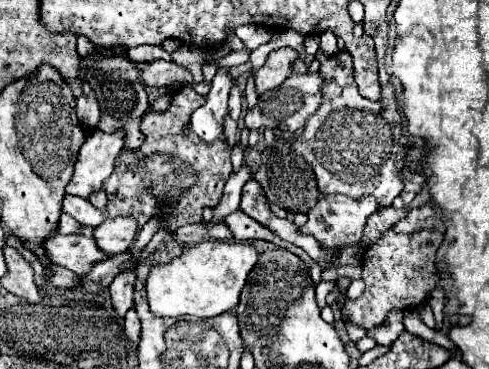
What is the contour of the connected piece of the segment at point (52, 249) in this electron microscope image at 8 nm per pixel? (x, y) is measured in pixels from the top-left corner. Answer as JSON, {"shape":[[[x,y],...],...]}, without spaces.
{"shape":[[[53,235],[45,241],[47,257],[61,267],[67,267],[75,275],[87,275],[97,263],[107,261],[109,255],[97,249],[93,237],[85,235]]]}

